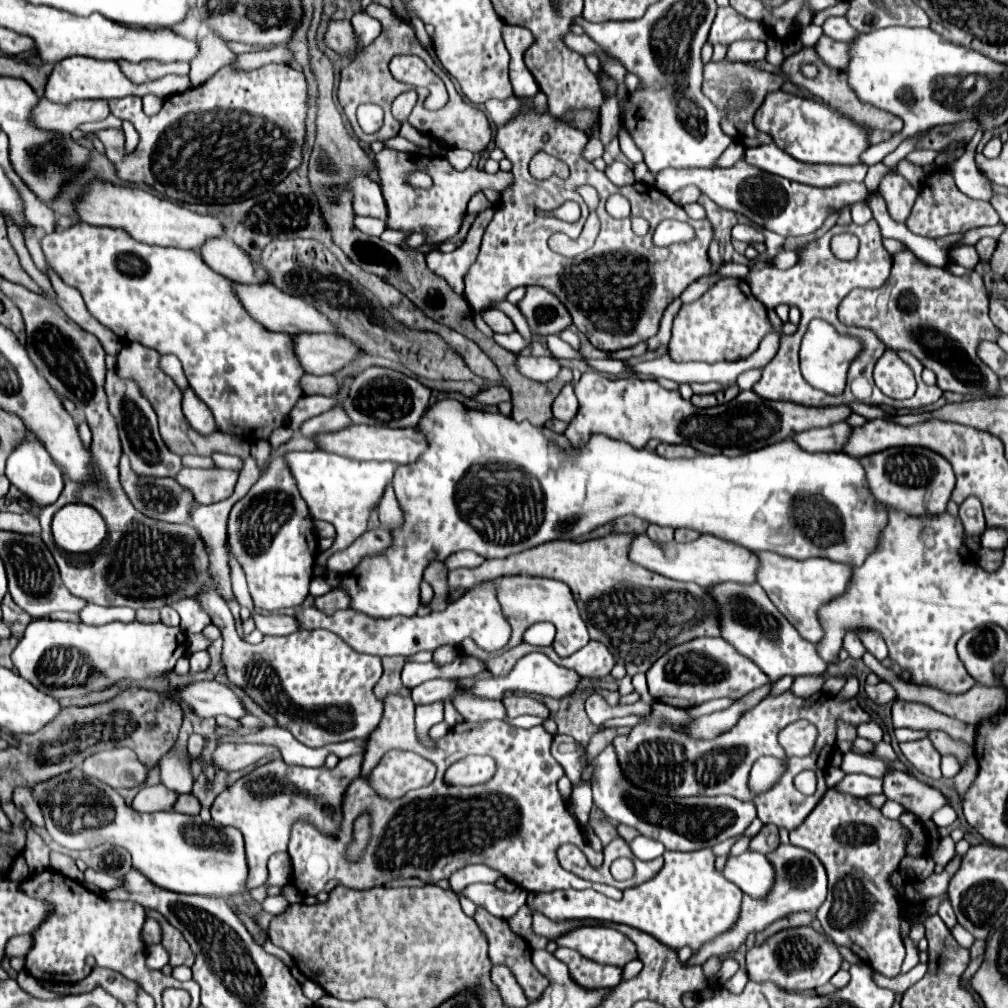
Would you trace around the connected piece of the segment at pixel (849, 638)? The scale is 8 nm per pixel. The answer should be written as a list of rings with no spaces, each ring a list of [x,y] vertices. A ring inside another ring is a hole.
[[[846,634],[846,636],[844,636],[844,648],[848,650],[848,654],[850,654],[852,658],[862,658],[862,654],[866,652],[864,644],[858,640],[856,634]]]

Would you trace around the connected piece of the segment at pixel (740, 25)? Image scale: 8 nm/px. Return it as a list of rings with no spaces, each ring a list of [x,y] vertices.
[[[718,8],[714,24],[710,28],[708,42],[714,44],[732,44],[736,40],[768,40],[768,32],[760,22],[752,22],[740,16],[736,10]]]

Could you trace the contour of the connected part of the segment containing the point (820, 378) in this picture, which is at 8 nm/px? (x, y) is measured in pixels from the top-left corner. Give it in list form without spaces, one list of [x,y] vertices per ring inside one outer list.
[[[812,320],[800,348],[800,368],[802,376],[818,390],[830,390],[830,396],[840,396],[846,386],[846,370],[854,356],[860,352],[860,342],[856,338],[840,336],[824,320]]]

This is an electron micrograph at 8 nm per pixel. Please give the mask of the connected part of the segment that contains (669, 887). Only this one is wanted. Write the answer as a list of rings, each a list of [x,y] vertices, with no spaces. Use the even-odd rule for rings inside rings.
[[[710,848],[692,852],[692,858],[686,858],[686,852],[664,852],[662,870],[652,880],[626,888],[624,898],[618,902],[594,890],[556,890],[550,894],[528,894],[528,908],[532,914],[540,912],[554,922],[594,918],[600,922],[628,924],[654,936],[672,950],[690,946],[692,954],[696,954],[708,940],[728,932],[740,918],[742,890],[716,870],[714,860],[716,856]]]

